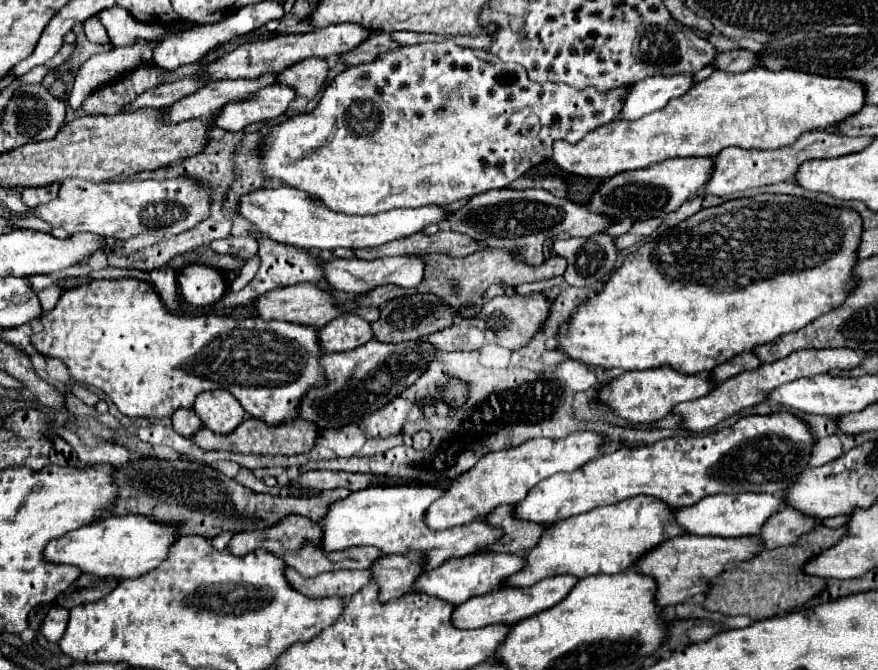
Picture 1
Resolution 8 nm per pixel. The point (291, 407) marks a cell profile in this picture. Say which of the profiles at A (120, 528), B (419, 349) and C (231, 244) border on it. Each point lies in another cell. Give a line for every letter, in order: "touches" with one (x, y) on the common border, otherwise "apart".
A: apart
B: touches (313, 385)
C: apart

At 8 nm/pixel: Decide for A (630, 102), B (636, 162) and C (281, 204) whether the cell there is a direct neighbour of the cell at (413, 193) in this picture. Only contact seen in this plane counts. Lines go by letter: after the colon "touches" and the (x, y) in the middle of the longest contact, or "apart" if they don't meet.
A: touches (621, 102)
B: touches (579, 141)
C: touches (359, 215)

